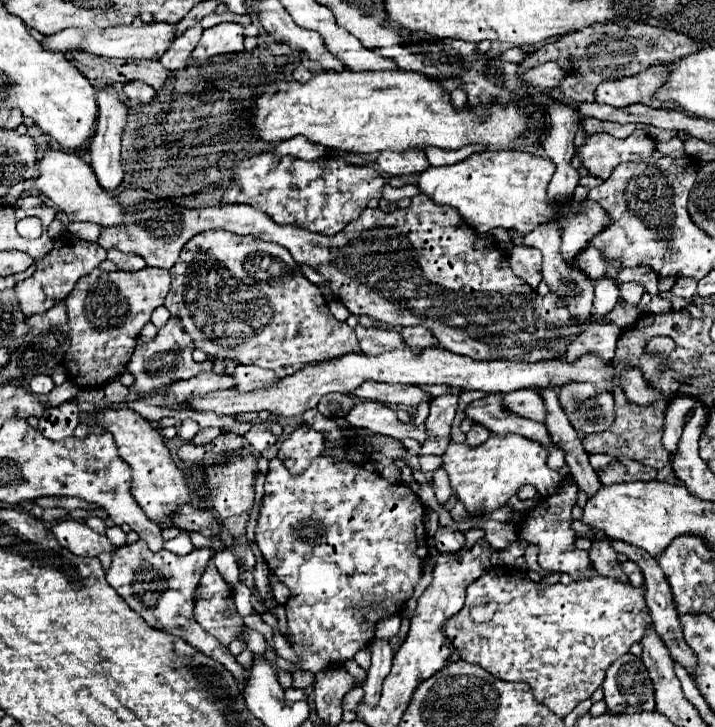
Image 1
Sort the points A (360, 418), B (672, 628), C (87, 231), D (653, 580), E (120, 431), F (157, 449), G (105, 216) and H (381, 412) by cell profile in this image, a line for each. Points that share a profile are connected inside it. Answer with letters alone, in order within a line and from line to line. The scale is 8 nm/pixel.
A H
B D
C
E F
G

